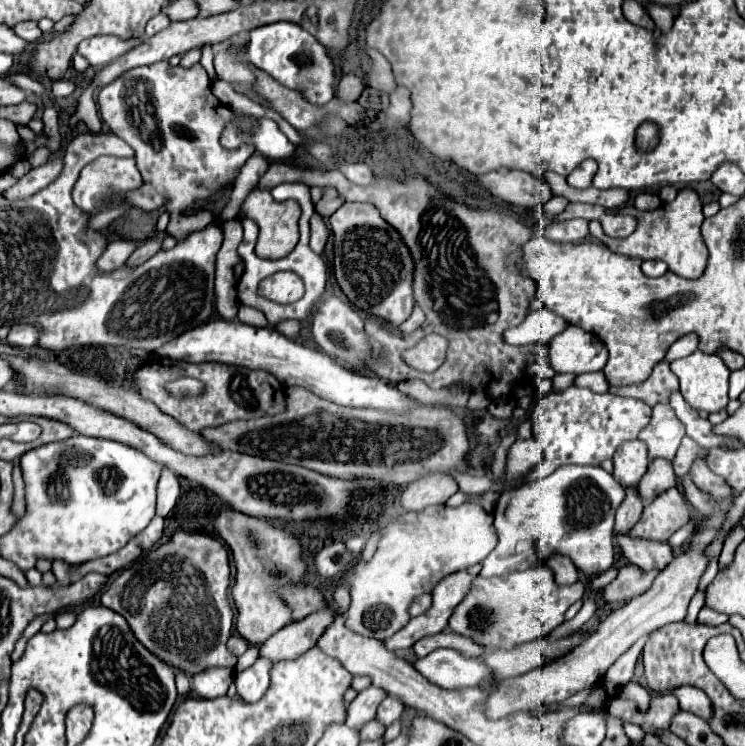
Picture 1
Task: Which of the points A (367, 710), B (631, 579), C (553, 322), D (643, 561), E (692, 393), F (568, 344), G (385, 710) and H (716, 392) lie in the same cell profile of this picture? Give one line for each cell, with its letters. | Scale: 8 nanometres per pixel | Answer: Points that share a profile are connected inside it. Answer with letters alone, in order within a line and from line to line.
A
B
C
D
E H
F
G

